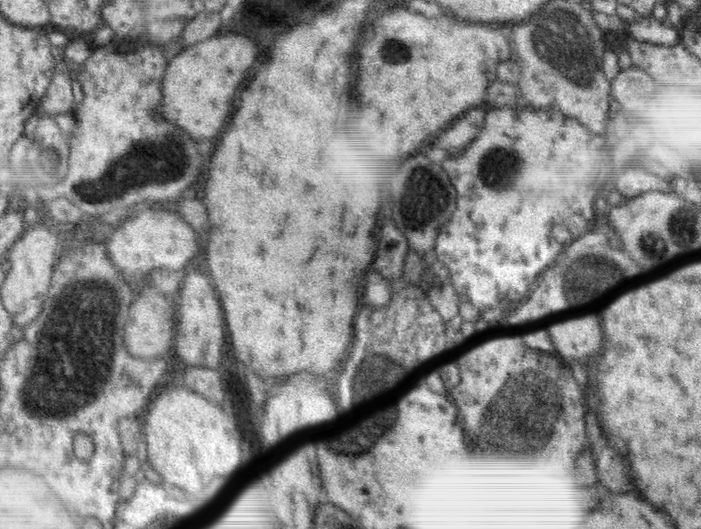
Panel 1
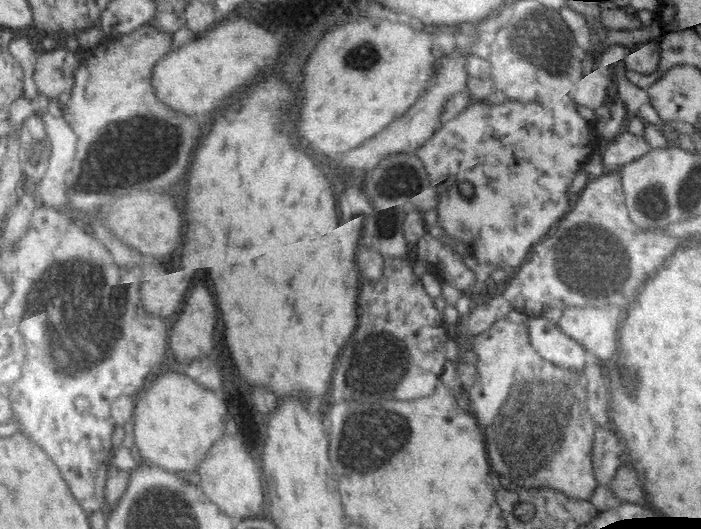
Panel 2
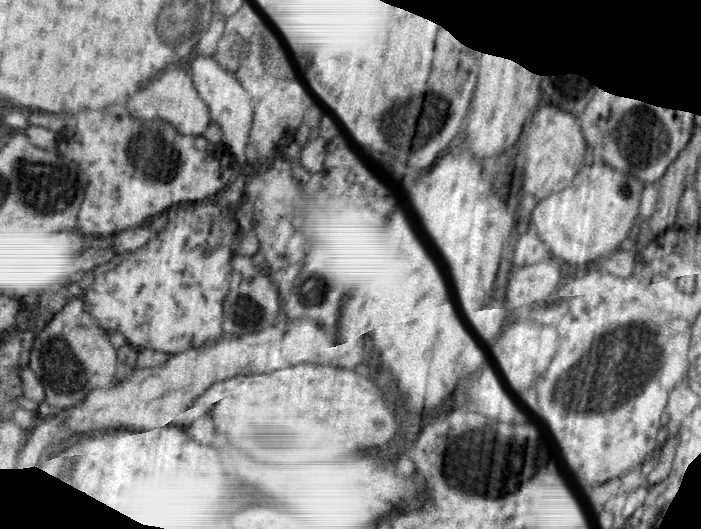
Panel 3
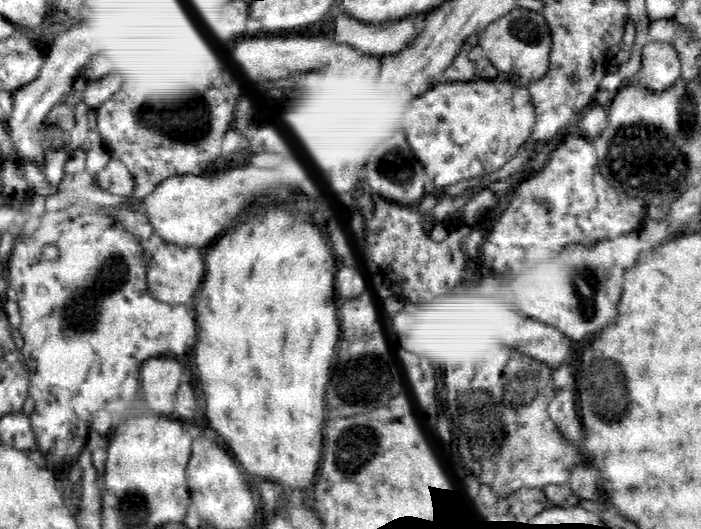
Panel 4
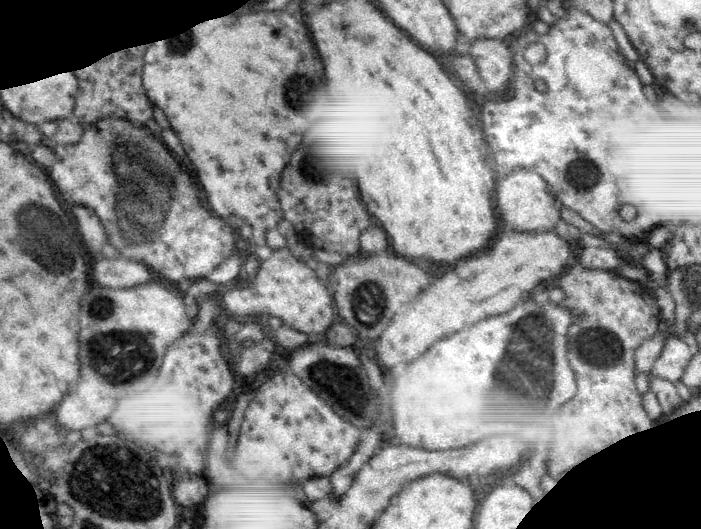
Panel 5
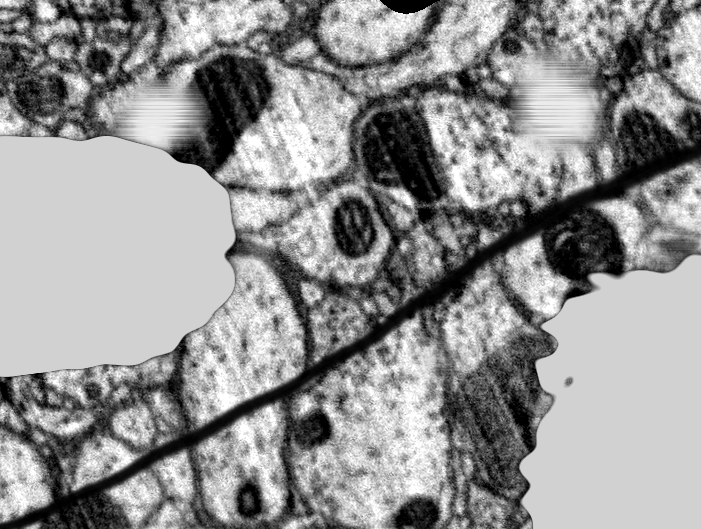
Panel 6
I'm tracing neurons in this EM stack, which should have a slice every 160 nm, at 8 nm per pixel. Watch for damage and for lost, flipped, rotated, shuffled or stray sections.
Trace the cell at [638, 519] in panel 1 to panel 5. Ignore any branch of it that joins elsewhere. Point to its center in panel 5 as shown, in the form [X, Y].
[38, 91]

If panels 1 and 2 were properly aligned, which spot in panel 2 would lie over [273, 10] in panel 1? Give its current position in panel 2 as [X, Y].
[258, 12]

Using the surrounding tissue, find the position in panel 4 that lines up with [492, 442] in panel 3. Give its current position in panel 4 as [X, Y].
[174, 158]

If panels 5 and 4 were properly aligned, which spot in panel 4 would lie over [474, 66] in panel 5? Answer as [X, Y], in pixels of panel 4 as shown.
[169, 407]

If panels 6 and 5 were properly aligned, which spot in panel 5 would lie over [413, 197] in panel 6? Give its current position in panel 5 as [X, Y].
[332, 361]

